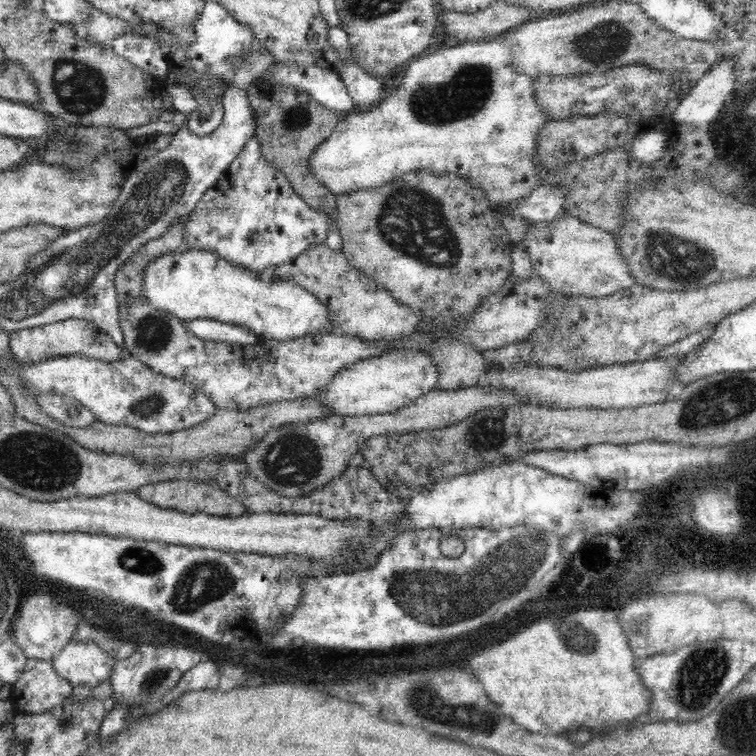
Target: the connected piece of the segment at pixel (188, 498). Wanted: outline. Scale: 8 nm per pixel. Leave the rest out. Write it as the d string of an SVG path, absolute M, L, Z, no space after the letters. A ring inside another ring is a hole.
M180 479L166 480L141 486L136 493L146 502L151 502L160 508L177 510L181 513L206 513L219 517L238 517L247 514L246 507L242 503L215 486L215 484L210 483Z

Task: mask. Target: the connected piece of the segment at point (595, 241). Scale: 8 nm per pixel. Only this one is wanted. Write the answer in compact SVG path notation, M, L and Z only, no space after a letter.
M568 214L552 221L534 223L520 243L529 254L533 270L551 290L594 298L614 294L637 283L619 253L614 233Z

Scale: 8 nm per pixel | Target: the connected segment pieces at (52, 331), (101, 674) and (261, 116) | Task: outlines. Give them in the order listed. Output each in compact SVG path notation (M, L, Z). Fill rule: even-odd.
M66 319L44 326L12 331L10 333L10 349L17 362L36 364L52 358L82 355L99 361L112 362L124 358L125 353L116 345L110 334L102 331L89 321L82 319Z
M70 641L51 662L55 671L73 687L90 685L94 688L111 678L117 661L98 643Z
M270 86L261 105L255 112L257 127L255 135L260 139L262 155L274 168L282 171L293 190L314 210L322 213L336 212L336 195L314 175L310 175L308 160L316 146L332 134L337 122L337 113L316 102L306 91L292 87Z

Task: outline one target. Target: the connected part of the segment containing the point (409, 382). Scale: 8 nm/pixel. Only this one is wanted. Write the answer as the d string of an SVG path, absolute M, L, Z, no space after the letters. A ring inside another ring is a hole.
M398 349L385 355L359 360L339 370L334 378L317 392L317 399L343 417L368 414L388 414L408 406L435 388L438 369L426 352Z

